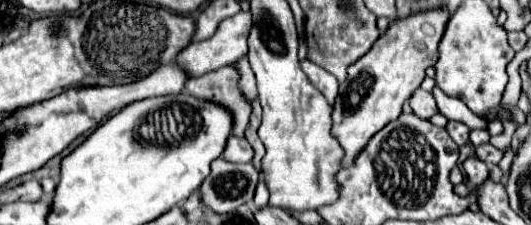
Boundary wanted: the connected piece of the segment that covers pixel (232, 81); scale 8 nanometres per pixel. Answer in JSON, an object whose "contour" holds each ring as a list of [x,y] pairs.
{"contour":[[[221,67],[201,77],[191,77],[185,89],[189,95],[197,99],[207,99],[207,101],[225,105],[235,117],[233,135],[241,137],[245,133],[245,127],[249,125],[249,115],[251,115],[251,103],[239,89],[239,71],[237,69]]]}

